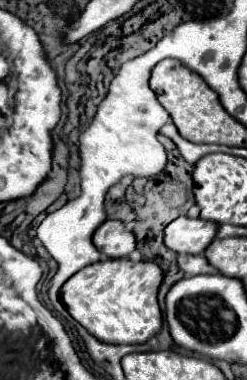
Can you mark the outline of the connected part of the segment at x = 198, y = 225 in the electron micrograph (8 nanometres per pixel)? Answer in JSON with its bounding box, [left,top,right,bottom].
[165,216,217,254]

